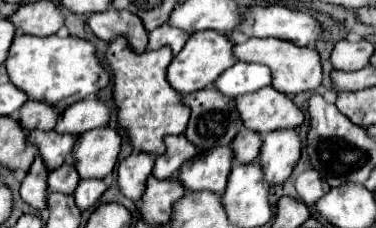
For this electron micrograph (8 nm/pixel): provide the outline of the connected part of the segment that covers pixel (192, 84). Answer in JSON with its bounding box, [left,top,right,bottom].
[167,31,237,95]

